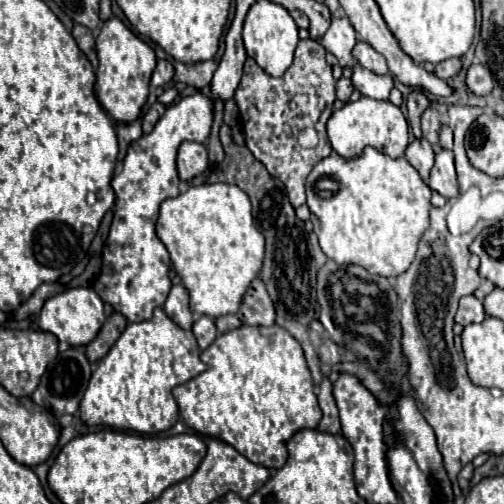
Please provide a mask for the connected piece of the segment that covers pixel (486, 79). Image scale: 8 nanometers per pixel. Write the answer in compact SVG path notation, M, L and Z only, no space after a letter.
M474 62L464 76L464 82L468 90L476 96L488 96L492 92L492 74L488 74L488 68L480 66L480 62Z

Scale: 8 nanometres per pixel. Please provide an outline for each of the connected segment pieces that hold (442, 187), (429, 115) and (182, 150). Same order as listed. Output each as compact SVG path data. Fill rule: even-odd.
M440 150L436 154L434 168L428 178L428 186L442 194L444 198L456 198L458 196L458 180L454 170L454 154L452 150Z
M428 106L424 112L422 112L422 136L430 142L430 144L436 144L438 142L438 134L440 134L440 128L442 128L442 120L440 120L440 114L436 108Z
M182 142L178 148L178 174L180 180L190 182L194 176L208 168L208 150L200 142Z

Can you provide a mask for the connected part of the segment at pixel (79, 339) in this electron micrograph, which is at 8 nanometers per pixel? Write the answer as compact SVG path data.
M72 288L58 296L52 296L44 302L40 314L38 314L38 326L44 332L54 334L60 342L66 342L70 346L86 346L96 338L98 330L102 328L106 316L104 316L104 304L100 296L92 288Z

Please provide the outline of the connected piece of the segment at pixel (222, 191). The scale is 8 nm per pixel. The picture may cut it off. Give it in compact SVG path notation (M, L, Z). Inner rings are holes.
M236 184L188 186L176 198L168 198L160 204L156 234L170 252L172 266L182 278L182 284L188 288L192 312L216 318L224 314L234 314L240 308L242 296L260 272L264 258L264 236L254 226L250 198L244 190L240 190Z

